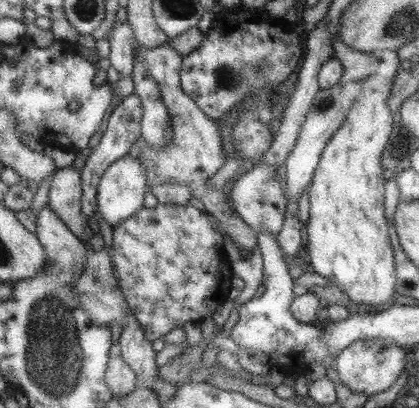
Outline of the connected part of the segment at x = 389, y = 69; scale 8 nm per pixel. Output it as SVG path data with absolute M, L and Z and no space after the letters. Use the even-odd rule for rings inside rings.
M373 50L368 53L373 59L373 73L367 75L351 109L344 121L328 139L308 185L309 210L307 226L307 253L315 273L347 294L352 303L387 306L395 292L395 267L393 249L387 232L387 219L383 209L385 179L381 168L381 155L392 131L393 114L388 111L386 98L401 63L396 51Z

